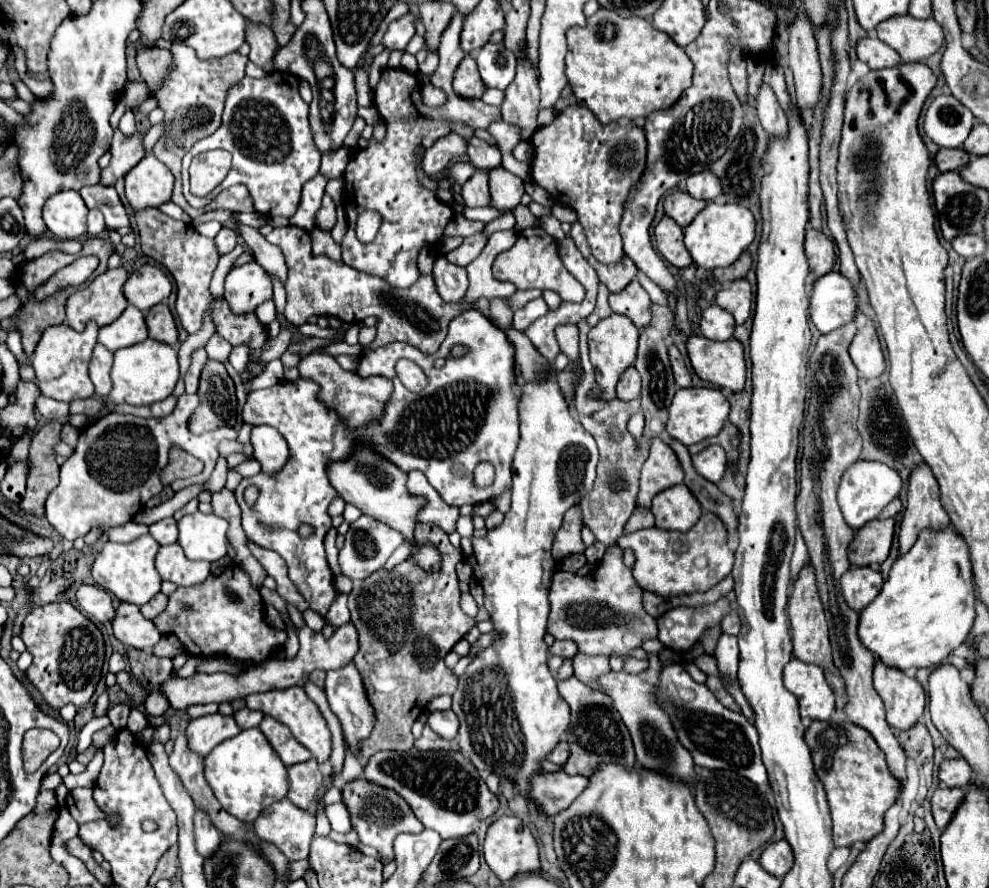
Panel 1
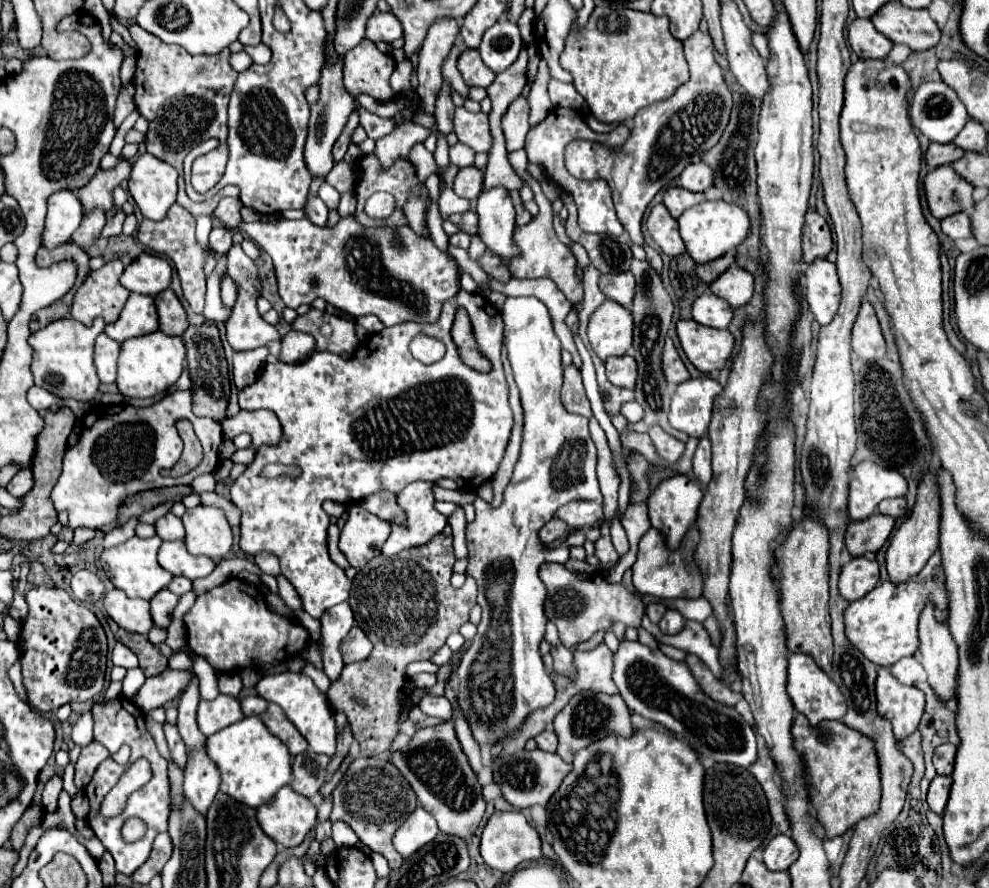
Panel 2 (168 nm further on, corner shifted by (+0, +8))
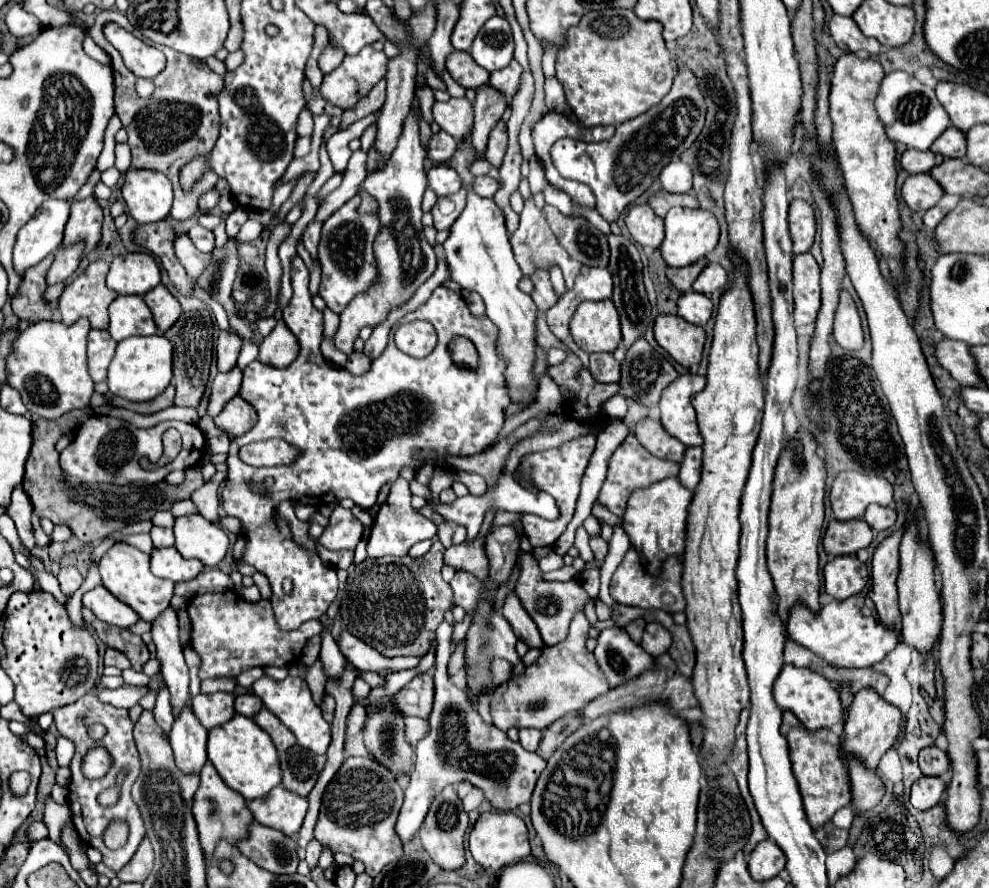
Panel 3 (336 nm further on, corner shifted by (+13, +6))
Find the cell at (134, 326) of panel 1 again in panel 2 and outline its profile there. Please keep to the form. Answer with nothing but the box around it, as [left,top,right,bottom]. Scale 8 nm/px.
[105,293,159,343]

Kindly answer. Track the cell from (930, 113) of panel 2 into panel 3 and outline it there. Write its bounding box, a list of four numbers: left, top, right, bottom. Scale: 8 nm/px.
[876,71,950,151]

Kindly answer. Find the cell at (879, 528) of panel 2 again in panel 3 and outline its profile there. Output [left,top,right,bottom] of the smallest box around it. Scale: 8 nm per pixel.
[822,519,874,557]

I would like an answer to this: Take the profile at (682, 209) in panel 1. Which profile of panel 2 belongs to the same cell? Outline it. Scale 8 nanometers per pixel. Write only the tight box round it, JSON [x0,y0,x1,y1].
[663,187,705,217]

